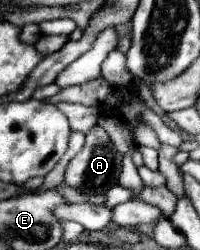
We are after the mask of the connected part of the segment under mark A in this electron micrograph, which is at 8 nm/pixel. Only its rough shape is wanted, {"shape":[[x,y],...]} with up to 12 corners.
{"shape":[[96,125],[64,183],[86,195],[118,185],[122,153]]}

